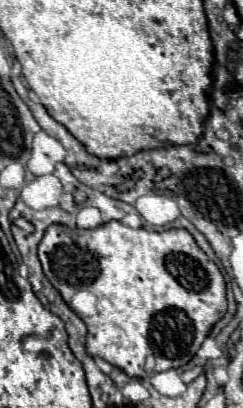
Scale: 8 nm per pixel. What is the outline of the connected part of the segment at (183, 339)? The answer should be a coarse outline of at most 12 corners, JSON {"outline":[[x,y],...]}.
{"outline":[[138,213],[50,225],[70,303],[98,297],[86,351],[144,379],[186,365],[226,283],[186,229]]}

